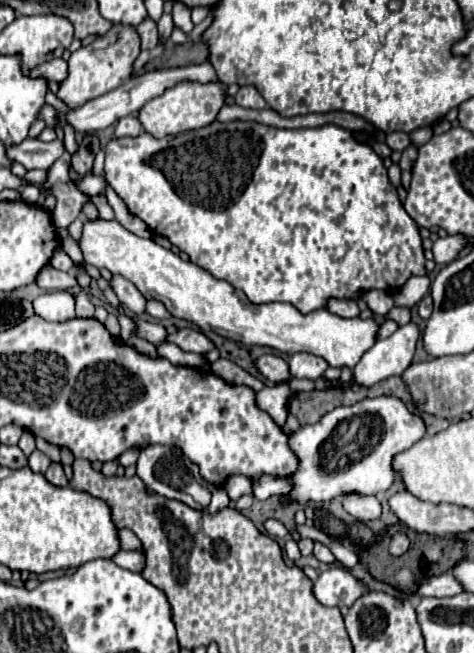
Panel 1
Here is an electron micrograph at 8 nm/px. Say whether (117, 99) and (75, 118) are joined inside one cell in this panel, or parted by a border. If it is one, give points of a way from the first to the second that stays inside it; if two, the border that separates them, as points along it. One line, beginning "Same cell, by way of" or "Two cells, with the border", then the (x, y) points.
Same cell, by way of (78, 117)

